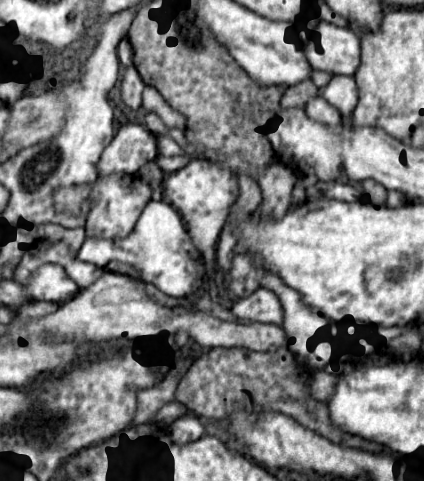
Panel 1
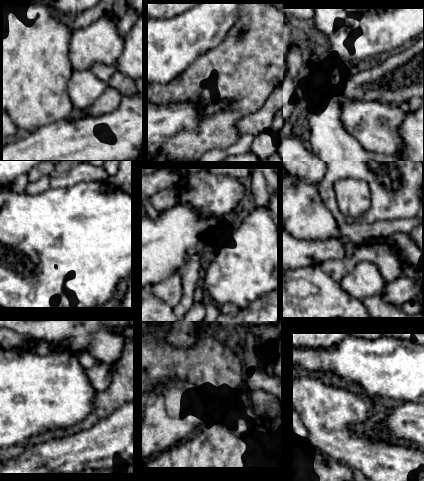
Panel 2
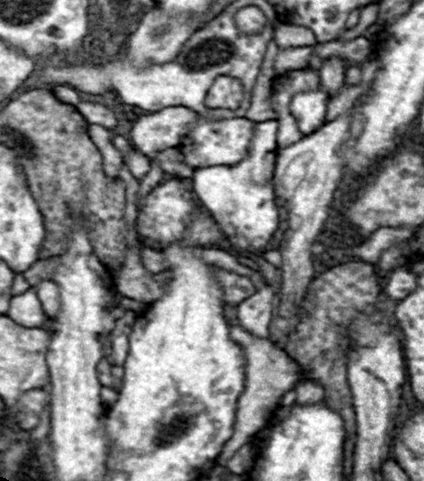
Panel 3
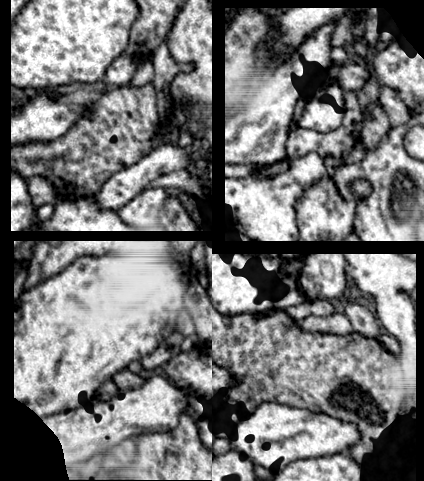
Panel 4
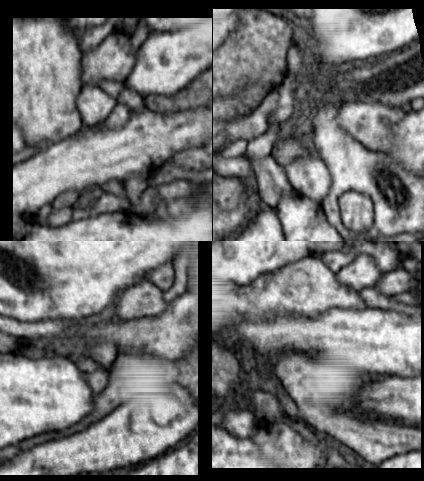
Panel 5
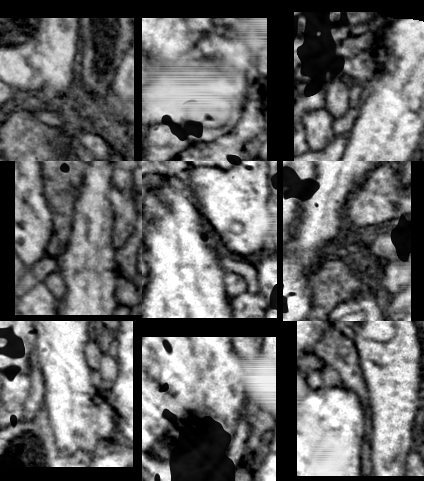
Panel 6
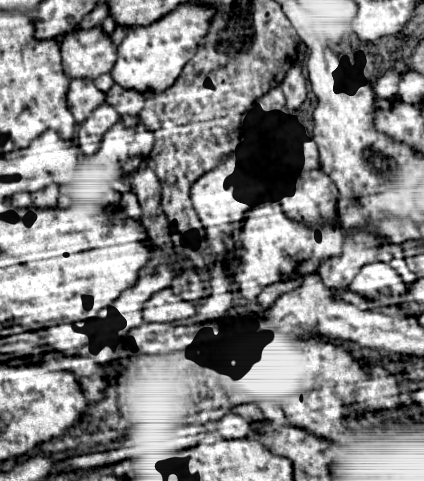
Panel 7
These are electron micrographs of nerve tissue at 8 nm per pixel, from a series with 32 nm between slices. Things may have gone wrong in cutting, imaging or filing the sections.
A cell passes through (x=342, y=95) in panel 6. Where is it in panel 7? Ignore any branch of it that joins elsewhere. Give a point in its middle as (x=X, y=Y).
(x=423, y=292)

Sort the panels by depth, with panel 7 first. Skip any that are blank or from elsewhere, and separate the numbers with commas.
7, 4, 1, 3, 2, 5, 6

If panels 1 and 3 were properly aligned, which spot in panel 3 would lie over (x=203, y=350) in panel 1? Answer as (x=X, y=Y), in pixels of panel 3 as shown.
(x=317, y=272)

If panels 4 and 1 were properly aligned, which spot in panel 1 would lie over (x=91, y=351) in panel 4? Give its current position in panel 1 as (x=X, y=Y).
(x=385, y=239)

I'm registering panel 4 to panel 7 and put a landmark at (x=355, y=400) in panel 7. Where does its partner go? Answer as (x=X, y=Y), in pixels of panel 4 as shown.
(x=233, y=33)

